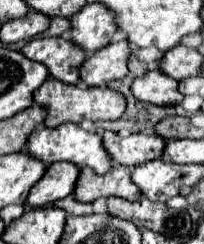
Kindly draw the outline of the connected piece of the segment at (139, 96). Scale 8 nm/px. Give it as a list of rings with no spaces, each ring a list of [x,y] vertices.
[[[158,70],[146,72],[144,76],[136,78],[130,86],[132,94],[136,100],[144,104],[154,104],[154,106],[170,106],[170,104],[180,104],[184,96],[178,92],[178,82],[174,78],[168,78],[166,74],[160,74]]]

